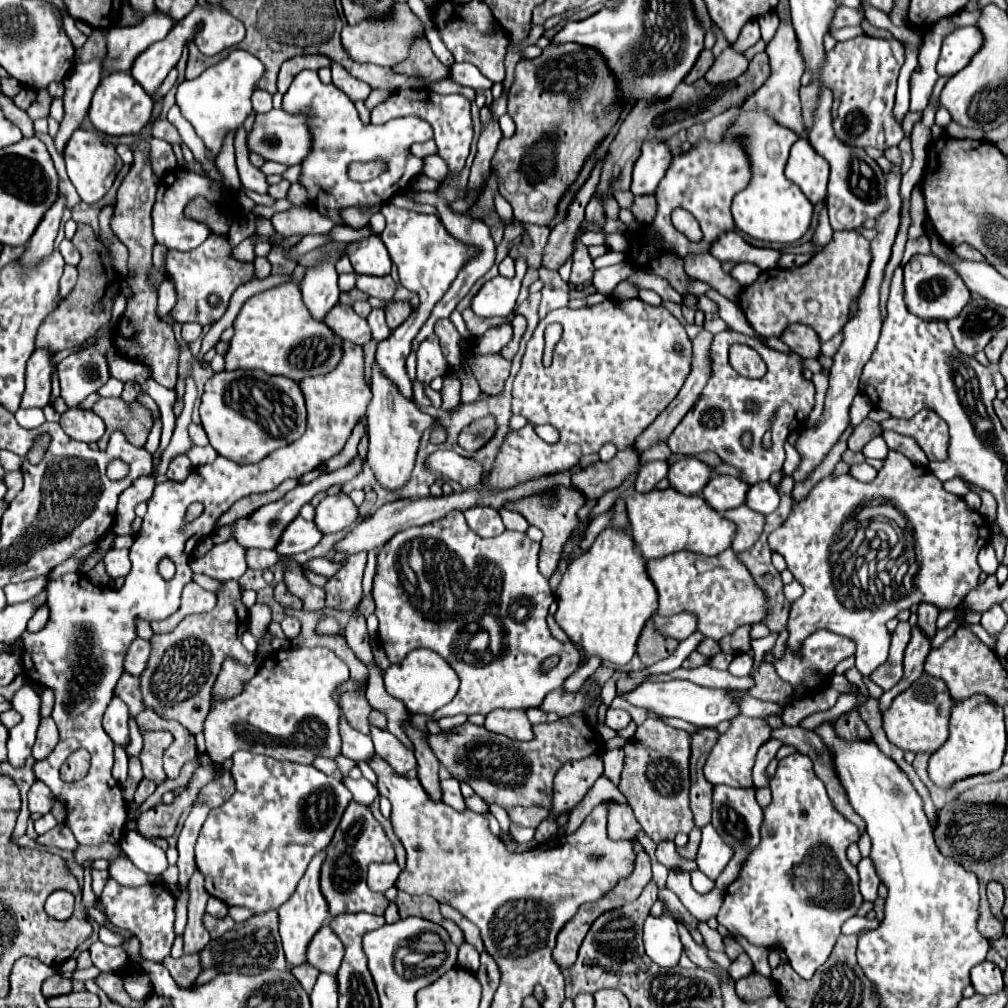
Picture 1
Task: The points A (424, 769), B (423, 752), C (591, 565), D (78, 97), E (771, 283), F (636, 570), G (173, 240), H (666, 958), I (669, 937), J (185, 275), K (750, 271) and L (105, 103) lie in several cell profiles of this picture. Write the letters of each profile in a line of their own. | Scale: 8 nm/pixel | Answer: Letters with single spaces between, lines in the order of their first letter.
A B
C F
D
E
G
H I
J
K
L

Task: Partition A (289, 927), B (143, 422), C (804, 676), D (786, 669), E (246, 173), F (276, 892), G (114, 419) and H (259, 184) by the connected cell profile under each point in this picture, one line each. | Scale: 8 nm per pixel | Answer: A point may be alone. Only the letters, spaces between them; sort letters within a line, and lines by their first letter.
A
B G
C D
E H
F

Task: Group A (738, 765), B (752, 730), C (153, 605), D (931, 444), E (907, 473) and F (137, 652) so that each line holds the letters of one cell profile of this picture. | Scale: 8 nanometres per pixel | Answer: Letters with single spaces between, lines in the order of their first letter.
A B
C
D
E
F

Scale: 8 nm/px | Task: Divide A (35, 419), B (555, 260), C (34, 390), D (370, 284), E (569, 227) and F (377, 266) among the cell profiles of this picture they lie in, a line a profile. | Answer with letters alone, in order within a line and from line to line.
A
B E
C
D
F

